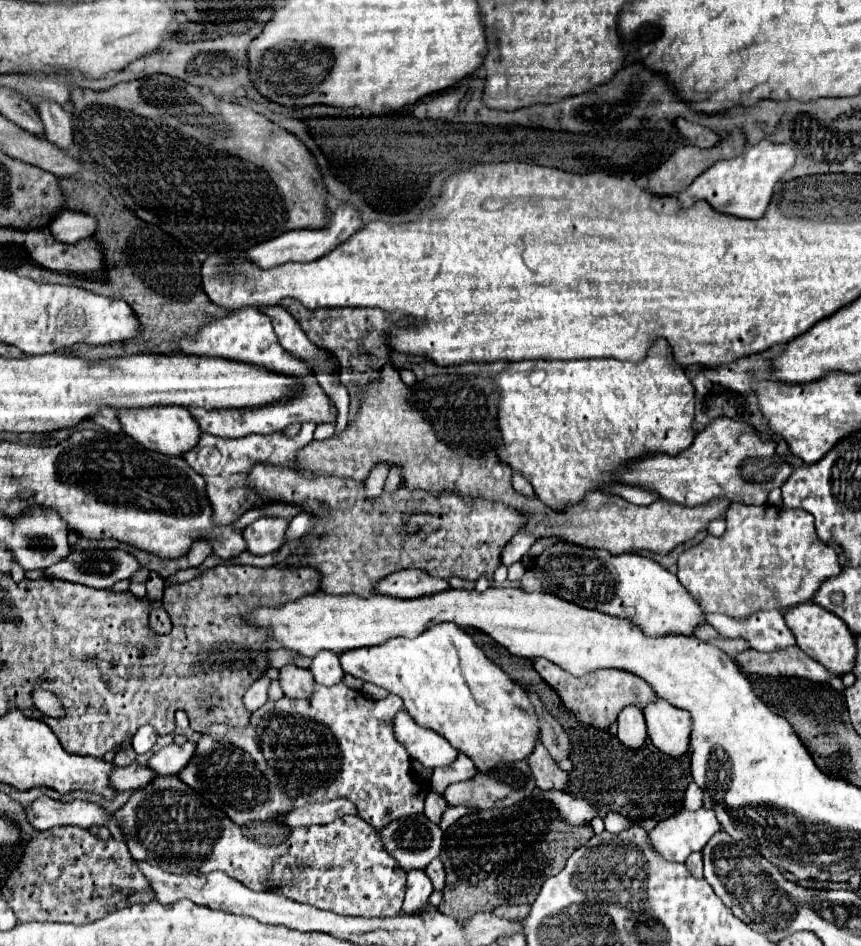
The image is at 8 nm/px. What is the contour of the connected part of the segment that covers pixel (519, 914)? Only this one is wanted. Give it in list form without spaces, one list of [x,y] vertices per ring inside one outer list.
[[[522,904],[522,906],[500,906],[500,908],[494,908],[492,910],[498,918],[506,918],[506,920],[524,920],[530,912],[530,906],[528,904]]]

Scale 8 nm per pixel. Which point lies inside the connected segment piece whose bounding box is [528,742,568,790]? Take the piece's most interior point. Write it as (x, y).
(548, 776)

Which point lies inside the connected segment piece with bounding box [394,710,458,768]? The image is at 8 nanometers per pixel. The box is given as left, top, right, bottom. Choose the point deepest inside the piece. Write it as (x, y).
(428, 747)

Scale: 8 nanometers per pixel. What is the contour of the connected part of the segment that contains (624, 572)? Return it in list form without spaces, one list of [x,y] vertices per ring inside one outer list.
[[[558,542],[534,560],[532,570],[540,578],[546,592],[570,600],[582,608],[632,620],[648,636],[664,636],[668,632],[692,636],[698,626],[706,624],[706,612],[680,584],[676,574],[670,574],[658,562],[640,554],[612,556],[606,550]]]

